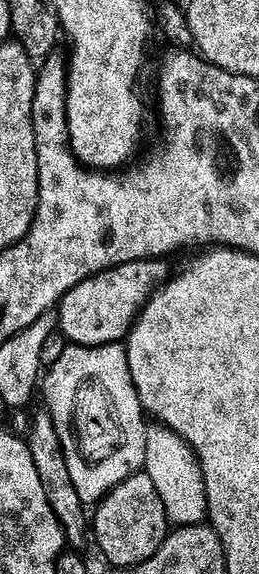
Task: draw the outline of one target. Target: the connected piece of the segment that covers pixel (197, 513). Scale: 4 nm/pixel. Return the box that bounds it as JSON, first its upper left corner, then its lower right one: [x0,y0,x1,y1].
[144,426,207,528]

